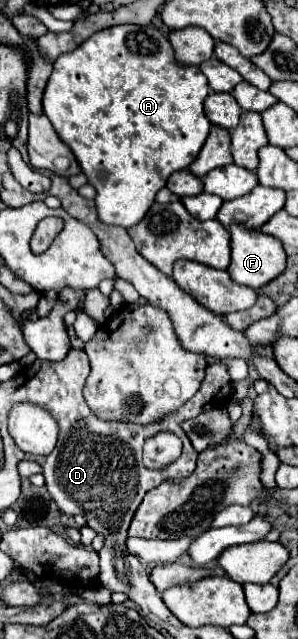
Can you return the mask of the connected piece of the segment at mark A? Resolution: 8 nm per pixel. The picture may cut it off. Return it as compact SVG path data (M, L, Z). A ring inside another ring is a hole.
M120 24L92 34L74 52L62 54L54 62L42 108L60 140L72 150L88 184L96 188L98 218L110 226L130 228L146 216L156 192L166 186L170 174L188 168L198 156L210 132L210 122L206 122L204 114L206 96L206 76L198 66L178 64L170 42L156 26Z

